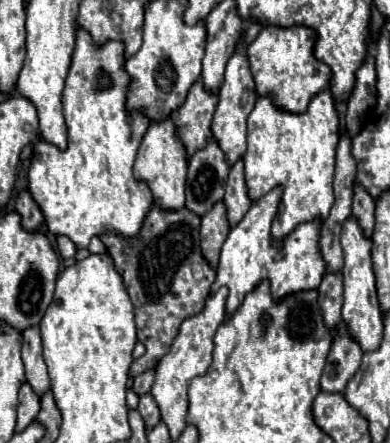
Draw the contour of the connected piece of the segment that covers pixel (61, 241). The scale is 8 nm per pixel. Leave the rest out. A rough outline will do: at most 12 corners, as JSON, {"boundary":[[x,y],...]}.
{"boundary":[[57,237],[59,255],[75,257],[75,245],[67,237]]}

